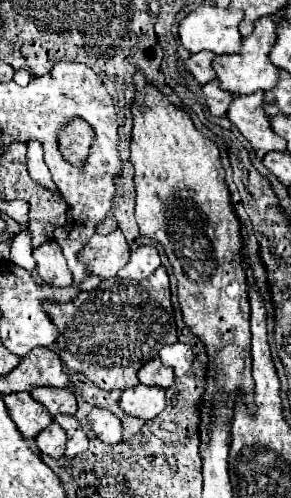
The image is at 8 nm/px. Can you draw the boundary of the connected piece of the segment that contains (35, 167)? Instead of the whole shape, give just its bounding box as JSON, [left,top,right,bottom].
[28,140,58,190]

